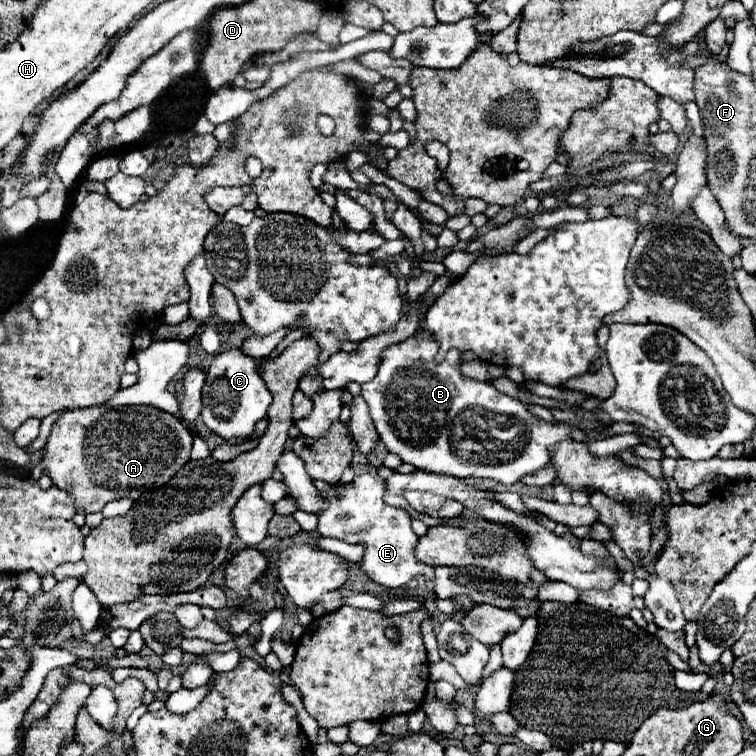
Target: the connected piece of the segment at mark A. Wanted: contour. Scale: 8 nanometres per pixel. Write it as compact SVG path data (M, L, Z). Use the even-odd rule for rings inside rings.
M88 407L88 409L70 409L64 411L52 425L48 443L44 447L40 465L48 471L52 483L76 499L76 509L84 509L86 513L102 511L102 507L116 499L138 499L142 493L156 489L170 481L176 471L188 463L192 449L192 435L170 413L164 413L156 407Z

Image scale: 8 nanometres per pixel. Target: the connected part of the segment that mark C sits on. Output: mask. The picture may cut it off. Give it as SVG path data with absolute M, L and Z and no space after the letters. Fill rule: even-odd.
M230 349L214 355L204 389L202 389L202 421L206 427L226 439L228 443L240 445L254 433L254 425L266 417L266 411L272 403L272 393L268 391L266 383L262 381L262 367L264 359L254 359L244 355L240 349Z

